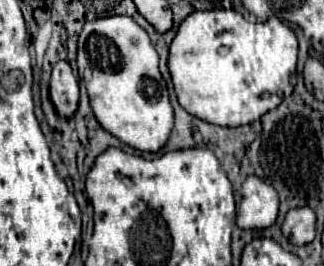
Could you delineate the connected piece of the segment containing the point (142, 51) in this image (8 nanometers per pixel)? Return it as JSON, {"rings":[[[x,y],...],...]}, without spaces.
{"rings":[[[131,16],[97,18],[85,22],[83,30],[79,32],[77,68],[83,84],[87,86],[87,94],[97,122],[107,132],[111,132],[125,144],[129,144],[131,148],[145,150],[145,152],[157,152],[167,142],[169,132],[173,128],[173,108],[169,102],[169,94],[165,94],[165,84],[159,84],[161,72],[157,64],[159,64],[159,56],[155,52],[149,34]]]}

